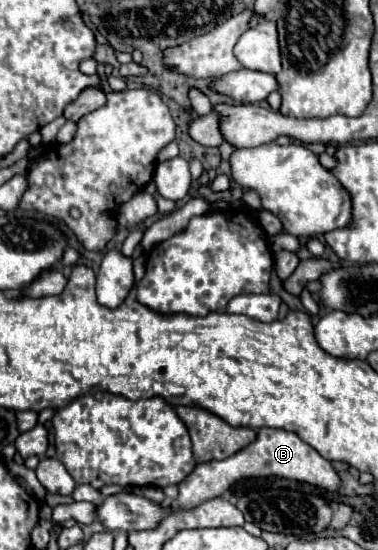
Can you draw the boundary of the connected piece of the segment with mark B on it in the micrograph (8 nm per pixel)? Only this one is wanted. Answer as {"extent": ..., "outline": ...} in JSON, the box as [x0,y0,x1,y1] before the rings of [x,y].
{"extent":[171,427,341,509],"outline":[[[263,427],[263,429],[259,429],[257,439],[249,447],[231,455],[229,459],[195,465],[195,469],[179,483],[179,497],[175,501],[171,501],[171,505],[175,505],[175,509],[191,509],[191,507],[201,505],[207,499],[213,499],[213,497],[225,493],[235,481],[239,481],[243,477],[269,477],[269,475],[303,481],[303,483],[309,483],[313,487],[319,487],[319,489],[325,489],[331,493],[339,491],[339,487],[341,487],[341,479],[339,479],[337,471],[333,469],[331,461],[323,459],[311,445],[301,441],[291,431]]]}

